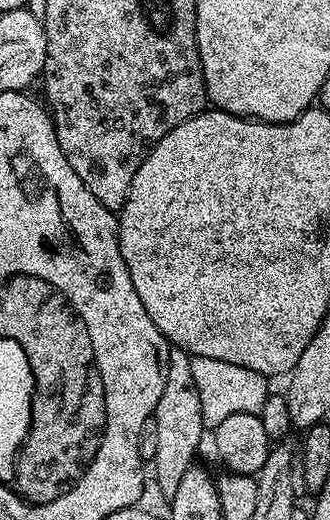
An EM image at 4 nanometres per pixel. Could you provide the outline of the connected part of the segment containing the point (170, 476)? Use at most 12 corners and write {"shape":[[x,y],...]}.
{"shape":[[171,349],[151,462],[175,496],[206,431],[189,357]]}

